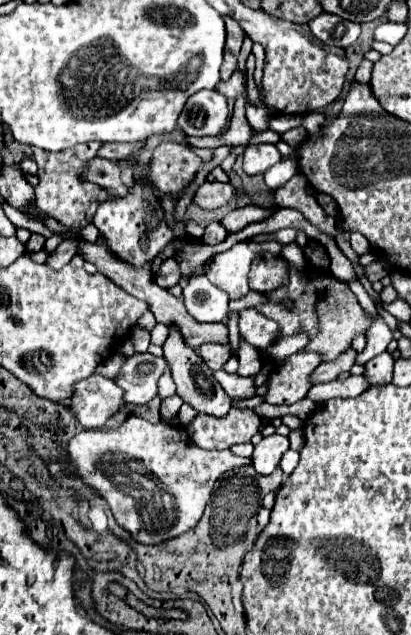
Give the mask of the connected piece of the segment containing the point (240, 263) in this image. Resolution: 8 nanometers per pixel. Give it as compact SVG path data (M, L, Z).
M236 243L232 249L216 255L208 267L204 267L204 275L220 287L222 291L228 293L230 299L242 299L250 289L248 289L248 269L250 261L254 259L256 253L282 253L280 243Z

